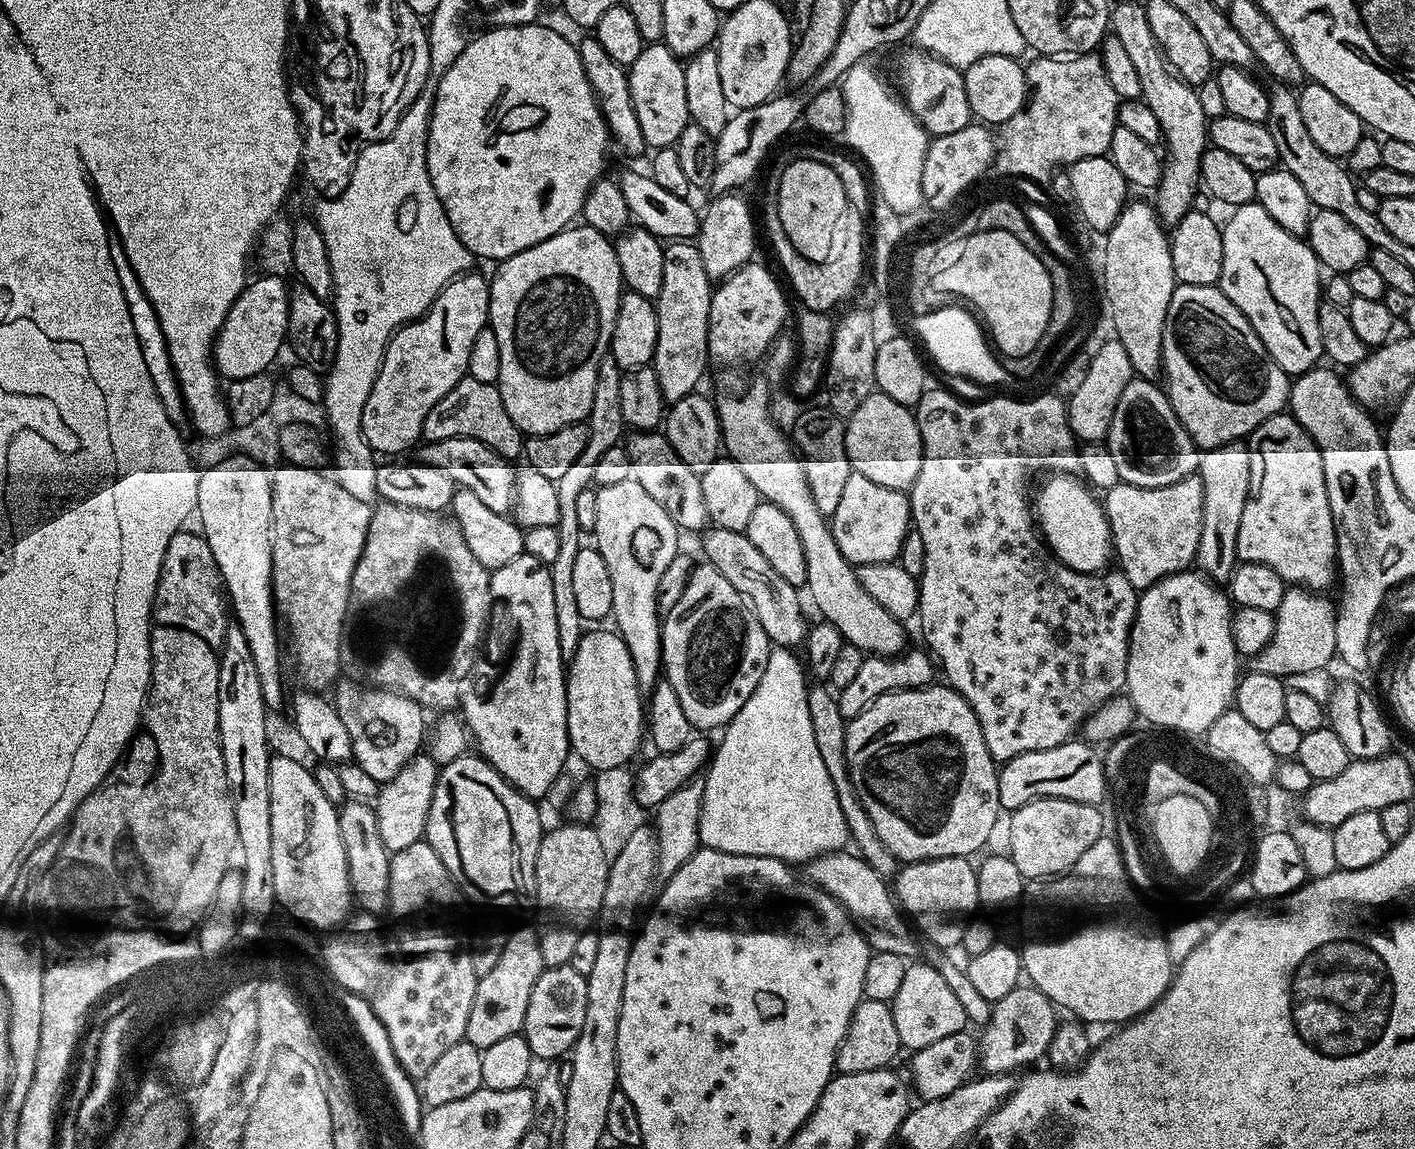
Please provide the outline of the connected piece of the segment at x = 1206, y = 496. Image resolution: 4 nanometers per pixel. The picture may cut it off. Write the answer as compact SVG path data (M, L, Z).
M1233 442L1201 451L1198 475L1202 482L1202 538L1198 538L1194 564L1207 579L1224 584L1238 563L1238 529L1250 484L1247 443Z

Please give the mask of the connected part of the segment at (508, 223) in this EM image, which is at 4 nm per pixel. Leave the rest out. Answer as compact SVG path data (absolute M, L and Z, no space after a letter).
M535 22L513 28L489 27L488 32L482 33L477 40L469 39L462 54L458 54L456 61L444 71L443 76L439 77L437 84L440 85L434 88L432 121L428 127L426 166L430 182L446 210L446 218L450 218L450 226L454 226L460 241L476 258L513 256L519 249L529 248L540 240L563 232L570 224L568 216L579 217L583 213L586 194L592 185L605 175L604 163L608 160L610 133L608 124L600 113L600 104L596 100L594 90L586 78L586 70L582 70L582 58L578 58L578 50L573 41L568 41L562 33L555 32L542 23Z

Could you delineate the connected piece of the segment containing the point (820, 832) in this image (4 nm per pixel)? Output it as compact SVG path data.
M773 647L768 653L766 670L762 670L762 682L754 686L754 694L746 698L746 706L738 710L738 714L723 729L724 737L715 745L714 755L706 768L705 794L701 804L700 843L705 848L713 848L726 854L742 854L743 856L769 856L782 860L789 865L803 865L827 852L839 852L849 843L846 818L842 818L842 806L838 806L838 794L834 790L834 782L830 782L830 774L826 771L826 762L822 762L822 754L818 754L818 746L814 743L814 726L810 726L810 706L808 705L809 681L804 681L806 668L796 657L791 648Z

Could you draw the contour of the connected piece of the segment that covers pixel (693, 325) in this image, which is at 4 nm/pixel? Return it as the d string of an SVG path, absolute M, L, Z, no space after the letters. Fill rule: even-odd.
M688 240L671 241L664 249L662 290L654 302L658 340L652 363L669 403L695 391L708 367L709 314L713 291L712 279L706 274L699 247Z

